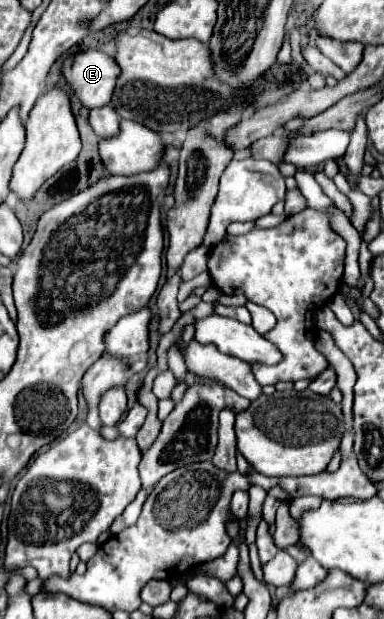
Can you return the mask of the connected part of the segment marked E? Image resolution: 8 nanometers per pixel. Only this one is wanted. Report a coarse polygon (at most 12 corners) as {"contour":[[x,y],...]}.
{"contour":[[100,50],[64,60],[86,108],[112,100],[120,66]]}

